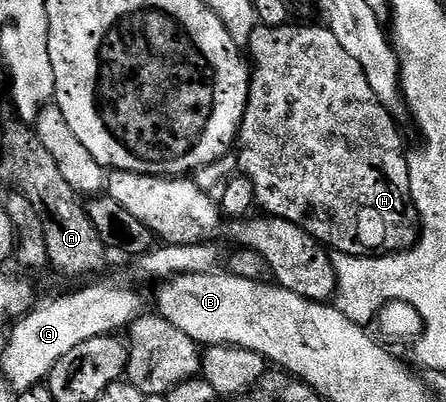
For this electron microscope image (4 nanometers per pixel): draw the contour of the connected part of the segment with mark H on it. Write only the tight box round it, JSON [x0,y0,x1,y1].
[236,26,422,257]

